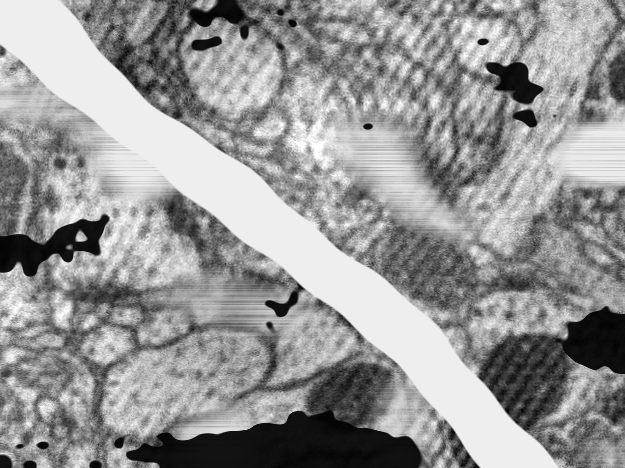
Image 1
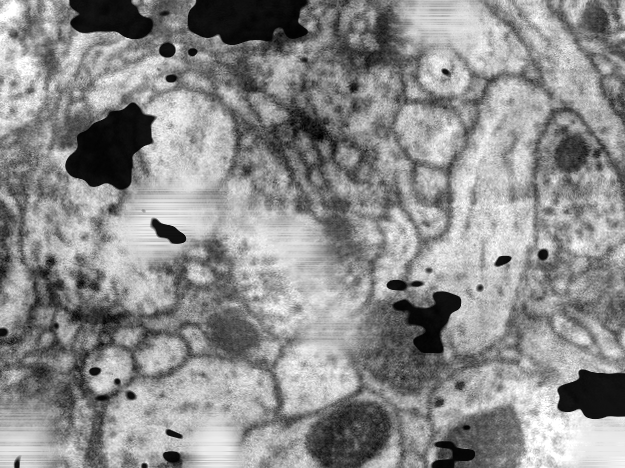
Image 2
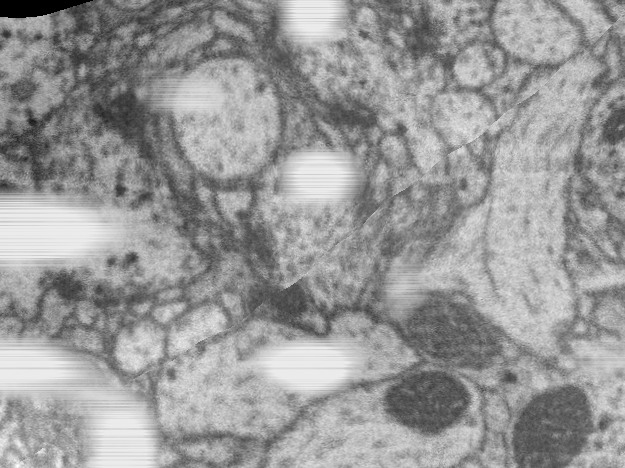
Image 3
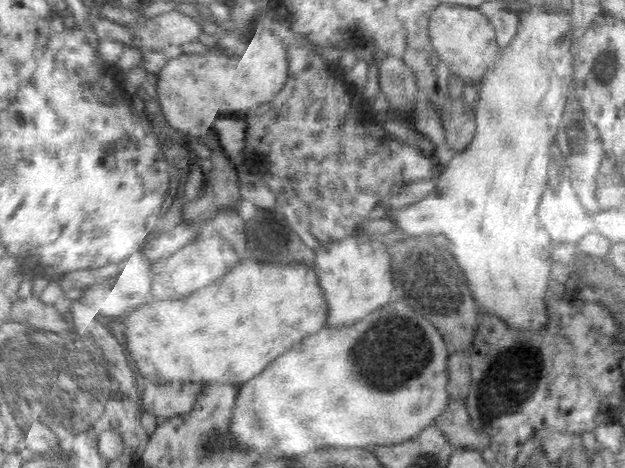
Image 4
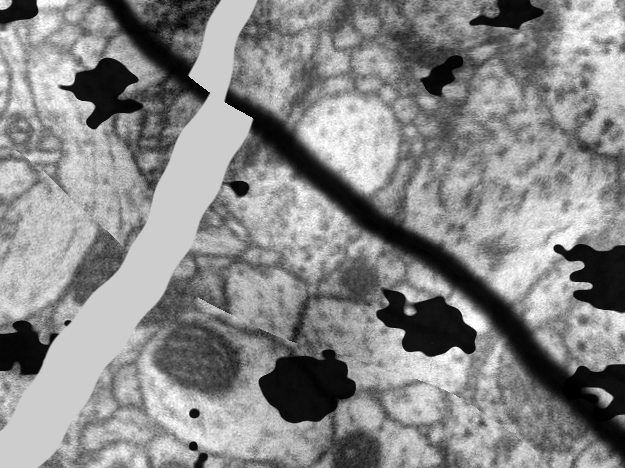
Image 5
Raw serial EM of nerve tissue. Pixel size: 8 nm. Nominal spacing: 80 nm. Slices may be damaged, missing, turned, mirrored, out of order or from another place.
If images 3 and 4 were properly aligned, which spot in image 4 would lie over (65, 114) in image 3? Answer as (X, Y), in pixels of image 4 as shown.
(41, 82)

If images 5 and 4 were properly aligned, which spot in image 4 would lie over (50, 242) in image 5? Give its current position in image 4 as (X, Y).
(499, 261)

